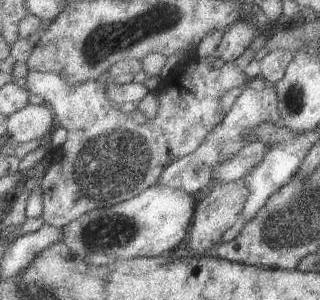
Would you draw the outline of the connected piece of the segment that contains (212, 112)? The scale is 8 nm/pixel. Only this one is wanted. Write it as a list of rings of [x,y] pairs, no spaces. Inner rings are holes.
[[[241,16],[225,29],[217,47],[209,55],[194,57],[193,62],[179,62],[167,76],[160,80],[161,86],[154,90],[159,104],[152,119],[145,118],[137,109],[130,112],[115,109],[103,93],[105,78],[95,82],[72,84],[57,73],[30,70],[26,77],[28,90],[30,93],[39,95],[52,107],[59,125],[67,131],[66,142],[52,151],[48,170],[41,181],[44,193],[43,221],[63,228],[94,209],[130,200],[131,197],[137,196],[155,184],[165,166],[195,151],[207,133],[225,115],[220,106],[221,96],[231,88],[247,86],[250,79],[236,66],[236,60],[248,48],[257,33],[254,18]],[[215,59],[221,59],[222,65],[214,67]]]

